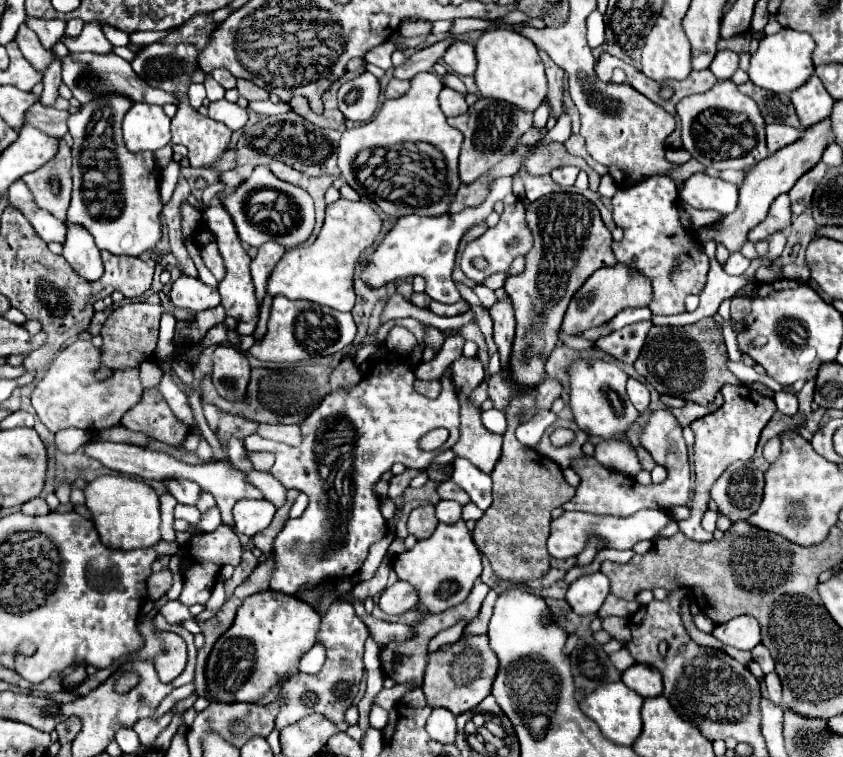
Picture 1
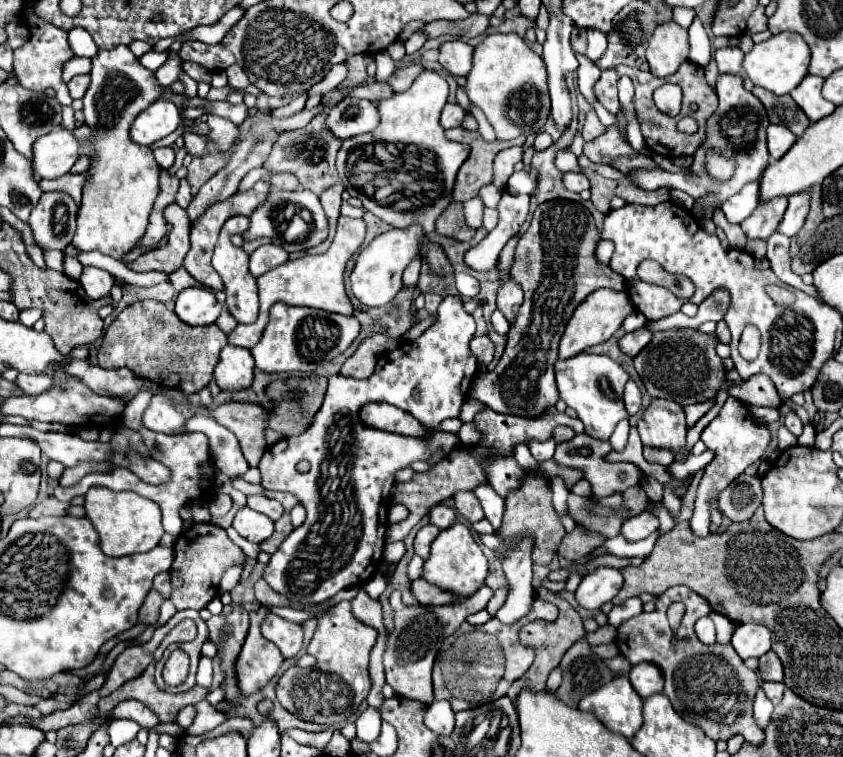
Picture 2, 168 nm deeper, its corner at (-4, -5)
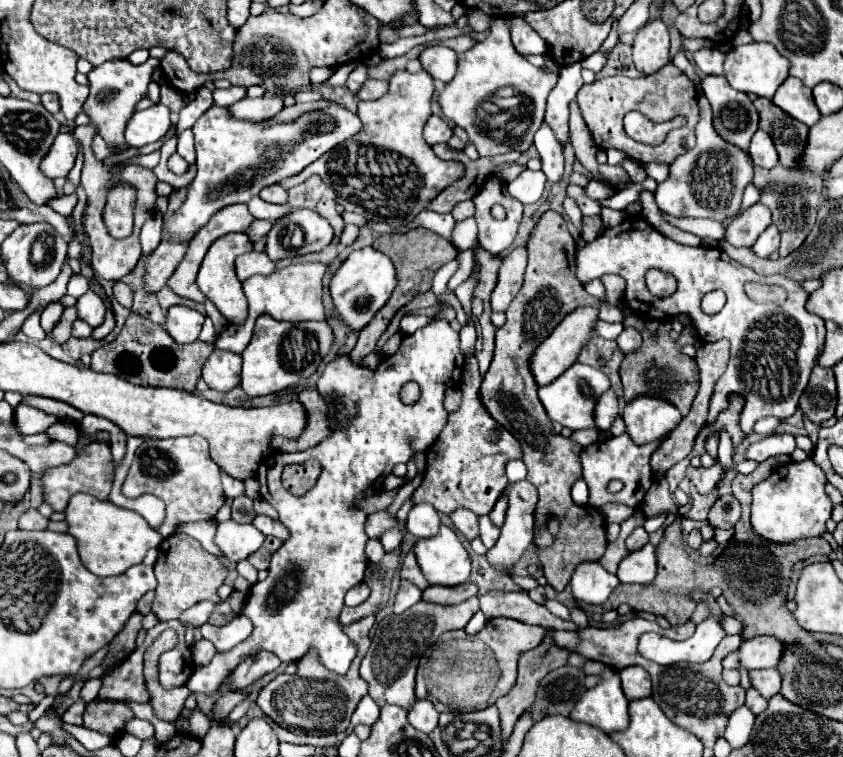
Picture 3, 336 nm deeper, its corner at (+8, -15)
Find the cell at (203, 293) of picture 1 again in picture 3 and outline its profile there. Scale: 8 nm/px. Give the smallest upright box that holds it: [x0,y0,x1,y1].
[164,305,204,343]

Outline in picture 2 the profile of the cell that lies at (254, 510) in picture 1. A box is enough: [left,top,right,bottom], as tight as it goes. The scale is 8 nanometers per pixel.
[232,507,274,543]

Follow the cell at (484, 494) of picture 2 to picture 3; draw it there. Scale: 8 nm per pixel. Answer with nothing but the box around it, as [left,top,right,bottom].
[480,515,500,549]

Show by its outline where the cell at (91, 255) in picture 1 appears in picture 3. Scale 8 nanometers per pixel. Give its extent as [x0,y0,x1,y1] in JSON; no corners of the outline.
[76,291,106,329]

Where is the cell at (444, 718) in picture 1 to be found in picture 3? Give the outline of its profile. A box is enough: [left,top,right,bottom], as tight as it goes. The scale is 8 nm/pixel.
[408,699,438,733]

